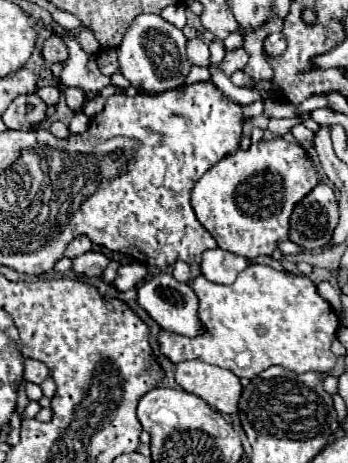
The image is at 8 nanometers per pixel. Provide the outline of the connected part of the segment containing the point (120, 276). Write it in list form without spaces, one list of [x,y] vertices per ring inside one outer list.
[[[131,263],[131,265],[121,265],[119,271],[117,271],[117,277],[113,281],[115,289],[121,293],[121,291],[129,291],[133,289],[143,277],[147,275],[147,265],[143,263]]]

